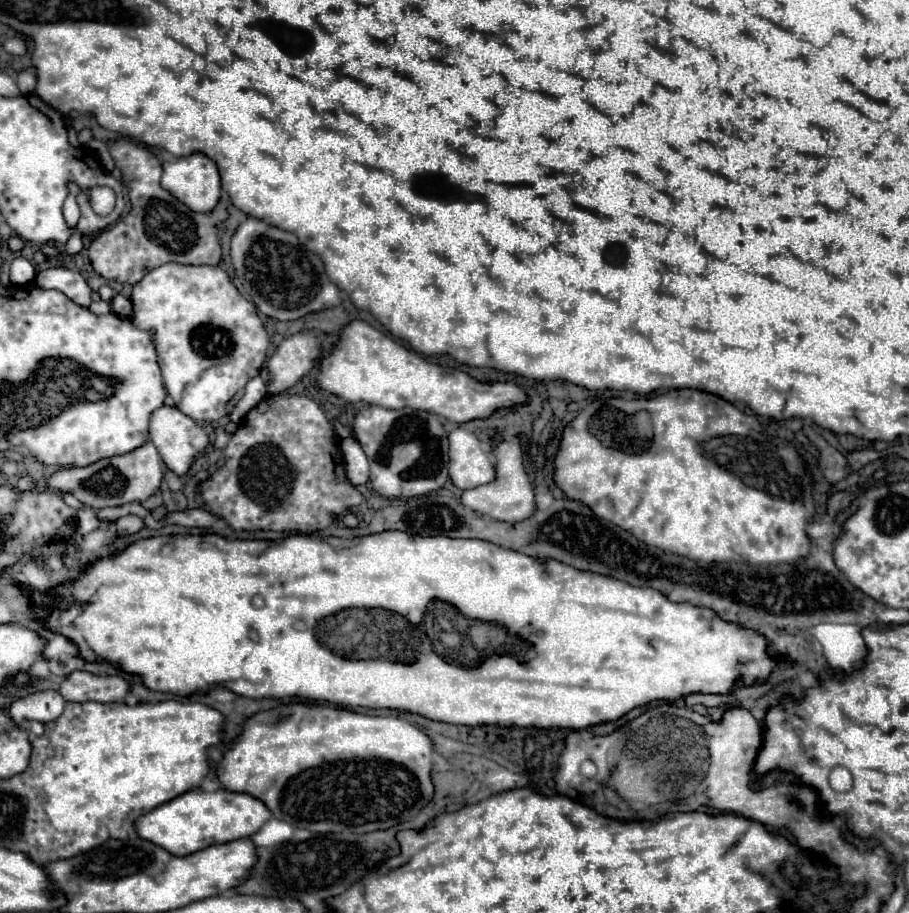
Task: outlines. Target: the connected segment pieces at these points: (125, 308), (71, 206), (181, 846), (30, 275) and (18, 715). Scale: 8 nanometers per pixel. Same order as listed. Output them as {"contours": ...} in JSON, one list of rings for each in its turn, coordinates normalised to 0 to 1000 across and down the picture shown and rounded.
{"contours":[[[[128,323],[121,334],[123,334],[123,341],[132,347],[143,347],[145,345],[145,332],[141,327],[136,327],[134,323]]],[[[77,214],[73,218],[73,222],[69,225],[69,235],[74,246],[79,251],[84,251],[86,244],[84,238],[88,238],[88,229],[86,229],[86,222],[84,222],[81,214]]],[[[216,864],[158,890],[147,901],[147,906],[152,917],[169,926],[178,926],[178,930],[183,930],[185,934],[202,939],[205,934],[227,930],[227,926],[277,917],[297,895],[299,890],[293,886],[293,882],[271,869],[255,869],[249,864],[227,869]]],[[[20,281],[13,286],[13,292],[11,292],[11,308],[15,312],[24,312],[24,314],[31,314],[37,310],[37,303],[40,303],[40,295],[37,290],[26,284],[26,281]]],[[[42,757],[26,766],[20,766],[11,774],[13,788],[24,794],[24,790],[44,790],[53,792],[68,783],[70,779],[70,763],[64,757]]]]}

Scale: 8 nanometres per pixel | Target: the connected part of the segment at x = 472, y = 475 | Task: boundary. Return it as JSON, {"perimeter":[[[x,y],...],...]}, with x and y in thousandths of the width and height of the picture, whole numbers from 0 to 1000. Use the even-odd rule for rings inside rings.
{"perimeter":[[[504,468],[495,474],[495,525],[504,536],[521,536],[546,522],[543,503],[528,490],[521,474]]]}

